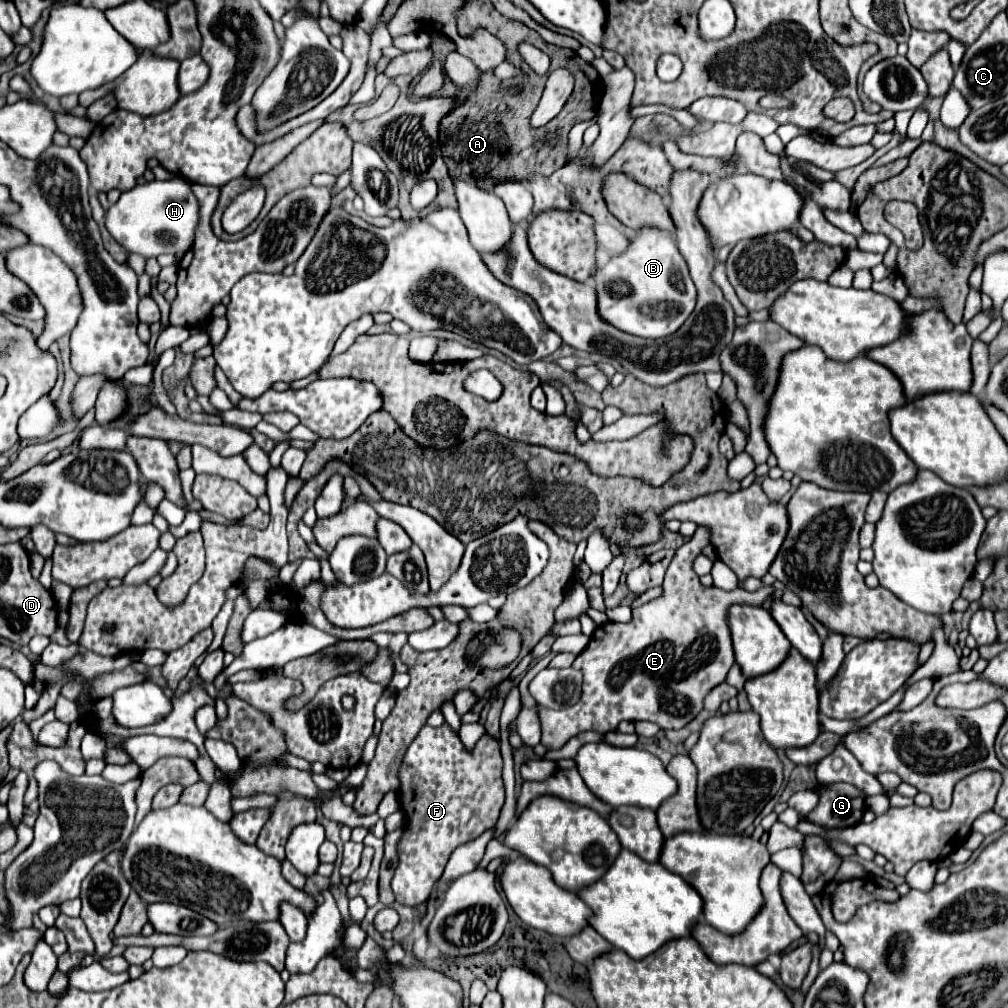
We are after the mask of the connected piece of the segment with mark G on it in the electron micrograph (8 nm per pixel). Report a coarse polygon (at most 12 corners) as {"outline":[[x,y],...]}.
{"outline":[[827,784],[807,814],[823,826],[859,824],[865,794],[853,784]]}

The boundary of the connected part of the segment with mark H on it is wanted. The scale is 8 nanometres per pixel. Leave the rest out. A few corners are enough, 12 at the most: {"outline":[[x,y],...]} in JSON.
{"outline":[[181,176],[121,194],[105,228],[145,258],[185,254],[199,200]]}

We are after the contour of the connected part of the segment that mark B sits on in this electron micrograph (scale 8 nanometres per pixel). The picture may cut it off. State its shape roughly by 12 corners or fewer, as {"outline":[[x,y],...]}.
{"outline":[[637,232],[595,272],[599,314],[643,338],[697,302],[675,238]]}

